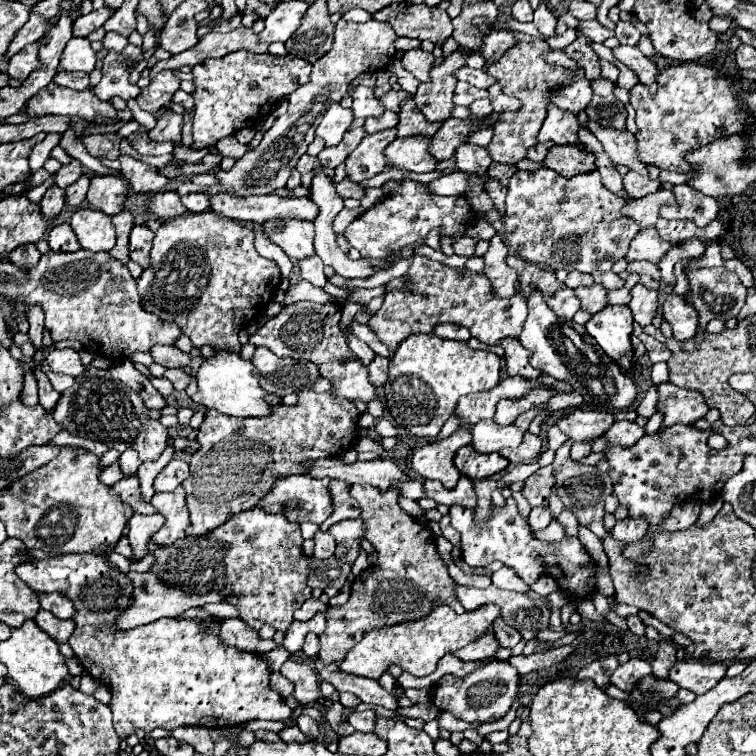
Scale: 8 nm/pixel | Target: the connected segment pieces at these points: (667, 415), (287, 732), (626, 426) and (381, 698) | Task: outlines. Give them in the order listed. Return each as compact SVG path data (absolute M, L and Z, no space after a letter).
M662 383L658 385L656 409L664 415L660 427L660 431L664 431L676 423L694 425L698 419L706 415L708 405L704 405L704 397L700 397L700 393L680 389L672 383Z
M290 725L290 727L284 727L280 733L280 739L284 741L284 743L294 743L294 741L298 741L300 737L304 737L304 733L300 733L300 729L296 727L296 725Z
M616 421L616 425L612 425L612 429L608 429L608 433L604 433L604 437L600 437L592 445L592 451L598 453L608 445L632 447L642 435L644 435L644 427L638 427L634 421Z
M336 669L336 677L332 681L336 681L338 691L350 691L362 703L382 705L382 707L392 709L392 711L398 709L398 699L392 693L384 691L378 681L372 681L366 677L348 677L346 673L340 673L340 669Z

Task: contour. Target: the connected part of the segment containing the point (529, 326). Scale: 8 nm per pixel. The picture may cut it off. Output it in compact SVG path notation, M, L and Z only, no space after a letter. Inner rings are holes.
M532 285L532 293L528 297L528 311L530 313L524 321L524 327L522 327L522 333L518 339L520 339L522 347L530 351L532 367L540 369L542 373L552 375L554 379L566 379L574 387L582 387L576 383L576 379L572 377L572 371L562 361L562 357L558 355L558 351L550 339L550 331L552 331L552 325L558 321L558 315L546 305L542 293L534 285Z

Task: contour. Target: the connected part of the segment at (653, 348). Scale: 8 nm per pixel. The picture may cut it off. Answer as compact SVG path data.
M634 323L634 331L632 331L632 333L646 345L646 351L648 351L648 357L650 357L652 363L660 363L660 361L668 361L668 359L670 359L672 353L670 353L660 341L656 341L656 339L650 337L650 335L646 335L640 325Z

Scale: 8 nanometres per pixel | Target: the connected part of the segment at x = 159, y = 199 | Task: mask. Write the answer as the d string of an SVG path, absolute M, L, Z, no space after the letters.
M160 191L160 193L154 193L146 201L146 207L160 221L168 221L168 219L174 219L174 217L180 217L180 215L186 213L186 209L184 209L184 205L180 201L180 195L176 191Z

